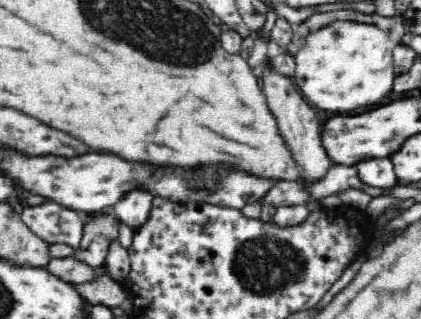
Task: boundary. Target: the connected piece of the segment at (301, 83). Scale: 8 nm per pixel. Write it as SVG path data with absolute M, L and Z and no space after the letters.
M335 20L317 31L309 33L305 44L295 54L297 63L294 82L309 102L329 112L351 112L359 106L371 106L381 102L387 94L391 94L395 74L393 74L392 52L395 42L389 34L377 25L352 20Z

